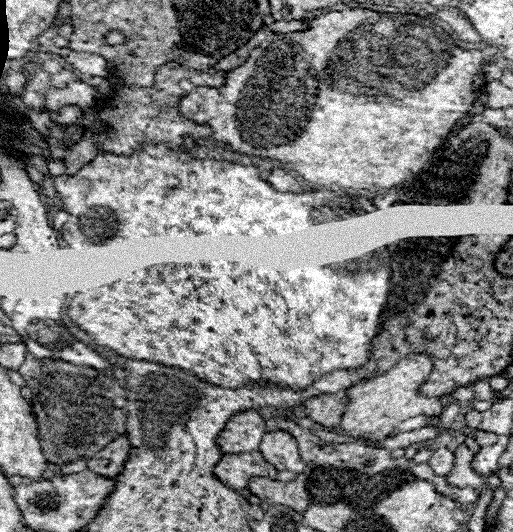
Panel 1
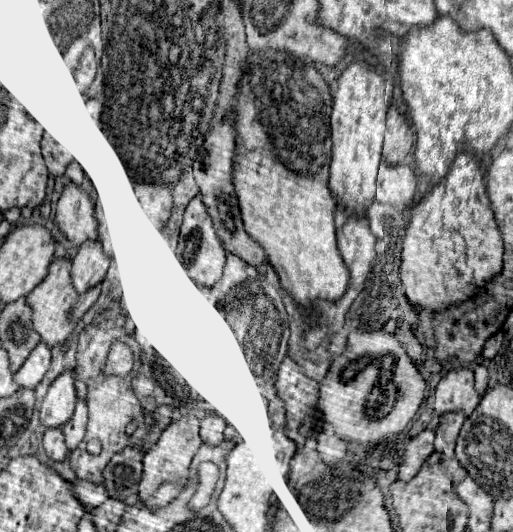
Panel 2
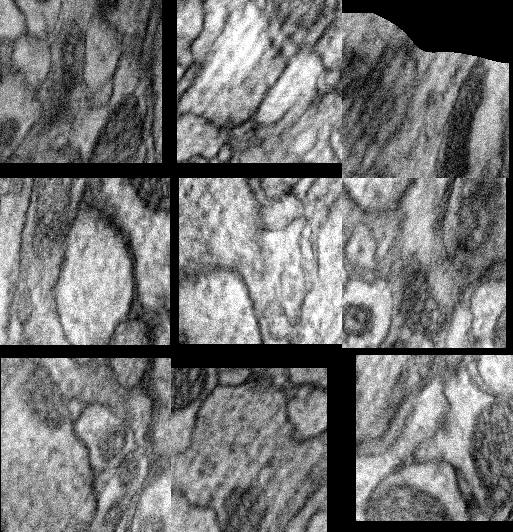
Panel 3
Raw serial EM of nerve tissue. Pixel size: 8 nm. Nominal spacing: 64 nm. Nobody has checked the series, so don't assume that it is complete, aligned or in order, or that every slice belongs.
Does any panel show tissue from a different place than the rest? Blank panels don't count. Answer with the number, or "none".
1

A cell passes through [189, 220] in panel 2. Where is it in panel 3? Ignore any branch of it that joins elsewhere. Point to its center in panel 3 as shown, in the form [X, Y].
[103, 48]

